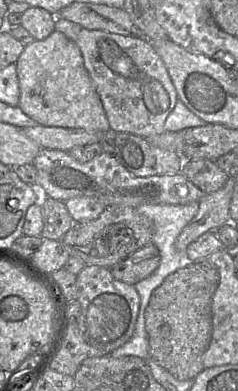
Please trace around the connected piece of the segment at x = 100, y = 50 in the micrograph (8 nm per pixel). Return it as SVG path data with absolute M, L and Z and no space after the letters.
M56 17L55 30L79 48L84 66L102 101L110 130L144 138L166 131L165 121L174 109L178 96L163 61L149 41L143 37L89 30L60 17Z

